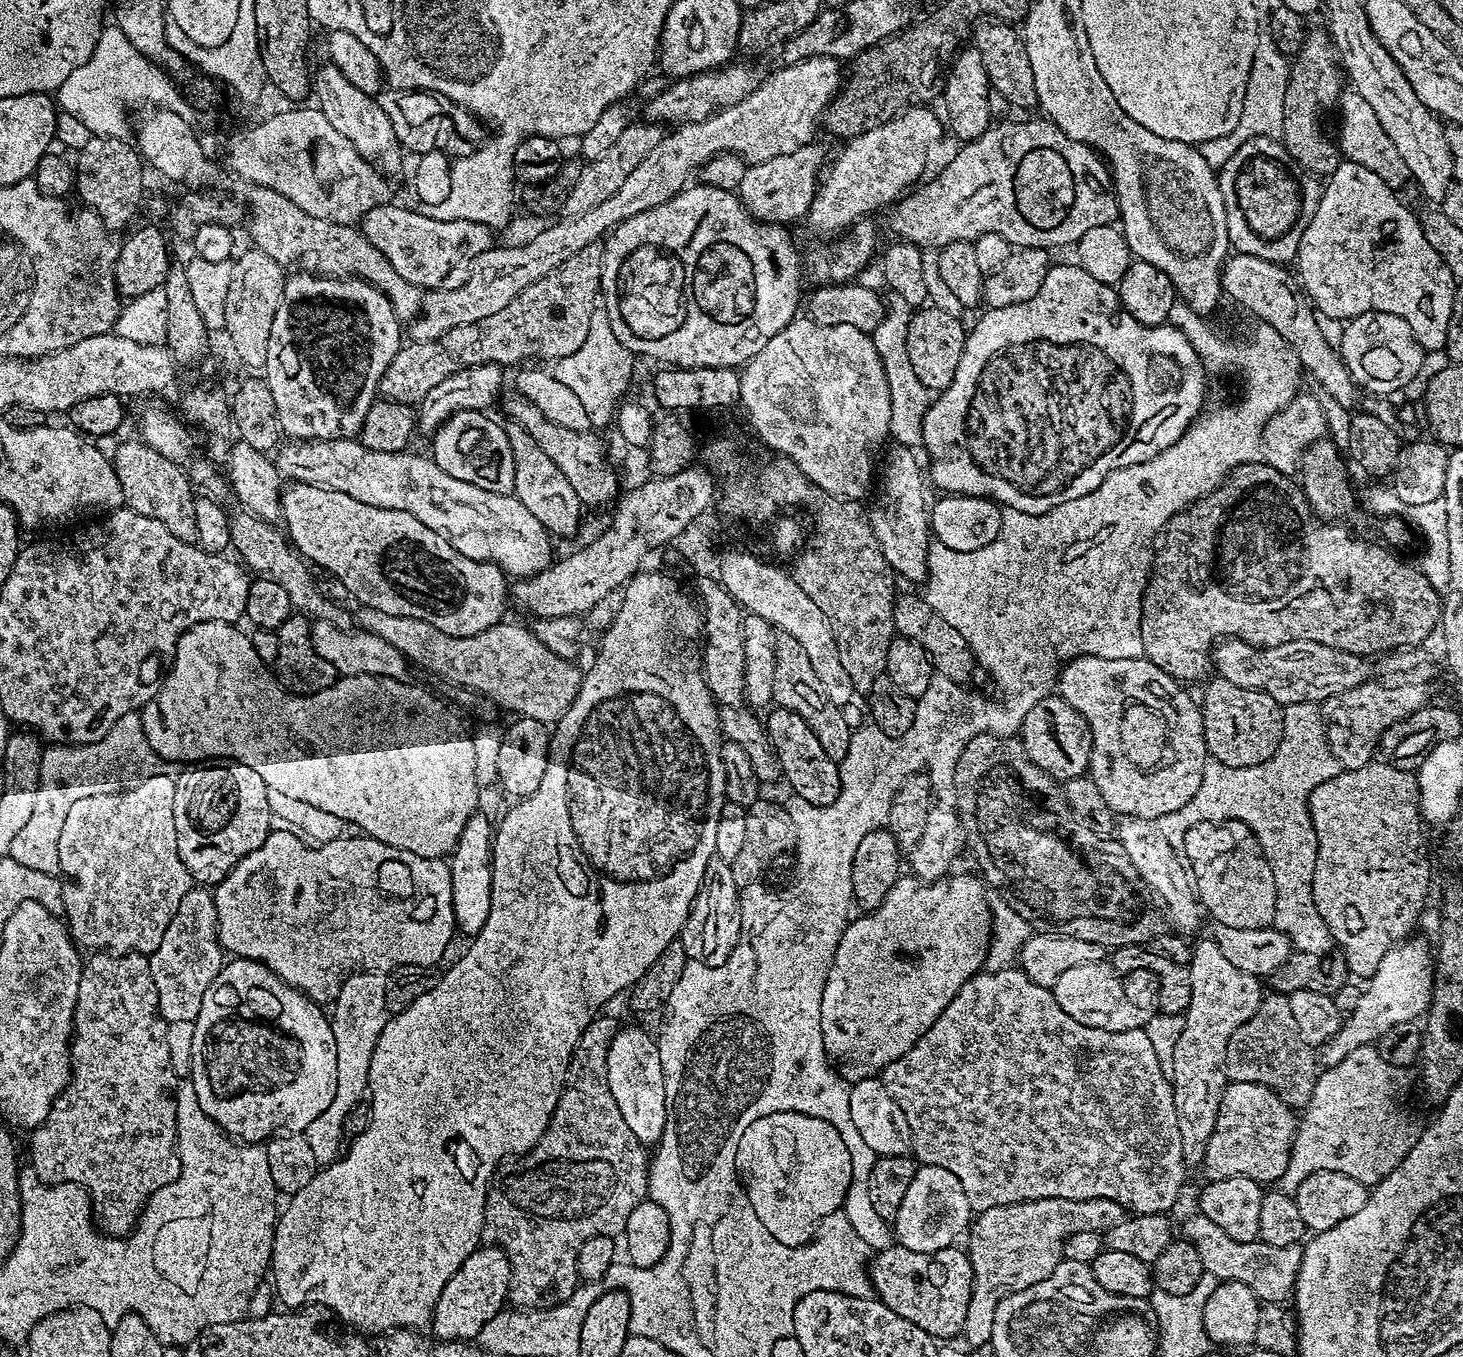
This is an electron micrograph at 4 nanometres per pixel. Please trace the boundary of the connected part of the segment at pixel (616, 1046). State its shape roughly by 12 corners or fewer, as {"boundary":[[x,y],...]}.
{"boundary":[[621,1027],[608,1082],[641,1144],[664,1132],[670,1085],[657,1037]]}

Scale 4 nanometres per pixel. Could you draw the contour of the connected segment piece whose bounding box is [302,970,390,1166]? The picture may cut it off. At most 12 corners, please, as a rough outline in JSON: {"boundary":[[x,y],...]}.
{"boundary":[[357,970],[331,1005],[338,1090],[302,1130],[317,1165],[346,1144],[390,1015],[388,977]]}

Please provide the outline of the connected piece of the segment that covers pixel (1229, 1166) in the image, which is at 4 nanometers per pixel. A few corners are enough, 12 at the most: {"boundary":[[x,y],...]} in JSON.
{"boundary":[[1260,1080],[1224,1088],[1204,1147],[1217,1177],[1283,1179],[1298,1116]]}

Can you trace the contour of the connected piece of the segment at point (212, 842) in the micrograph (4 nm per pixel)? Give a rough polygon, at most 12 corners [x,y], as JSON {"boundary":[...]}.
{"boundary":[[218,756],[175,777],[178,854],[215,886],[274,828],[268,784]]}

